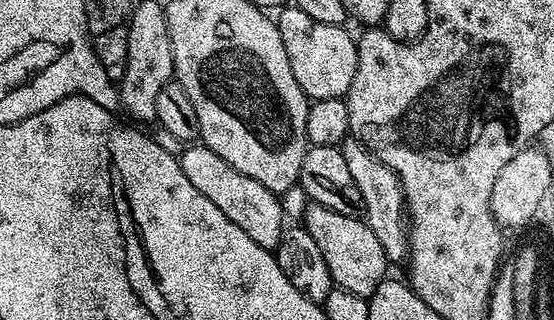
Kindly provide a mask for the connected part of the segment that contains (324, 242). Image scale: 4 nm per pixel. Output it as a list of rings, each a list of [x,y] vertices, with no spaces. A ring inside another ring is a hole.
[[[309,203],[306,206],[303,228],[311,239],[315,239],[323,259],[327,259],[327,271],[331,271],[334,286],[368,299],[375,287],[379,287],[379,283],[387,277],[385,252],[379,239],[375,239],[375,231],[371,231],[369,224],[361,217],[339,215],[339,211],[331,211],[331,207],[322,205]]]

